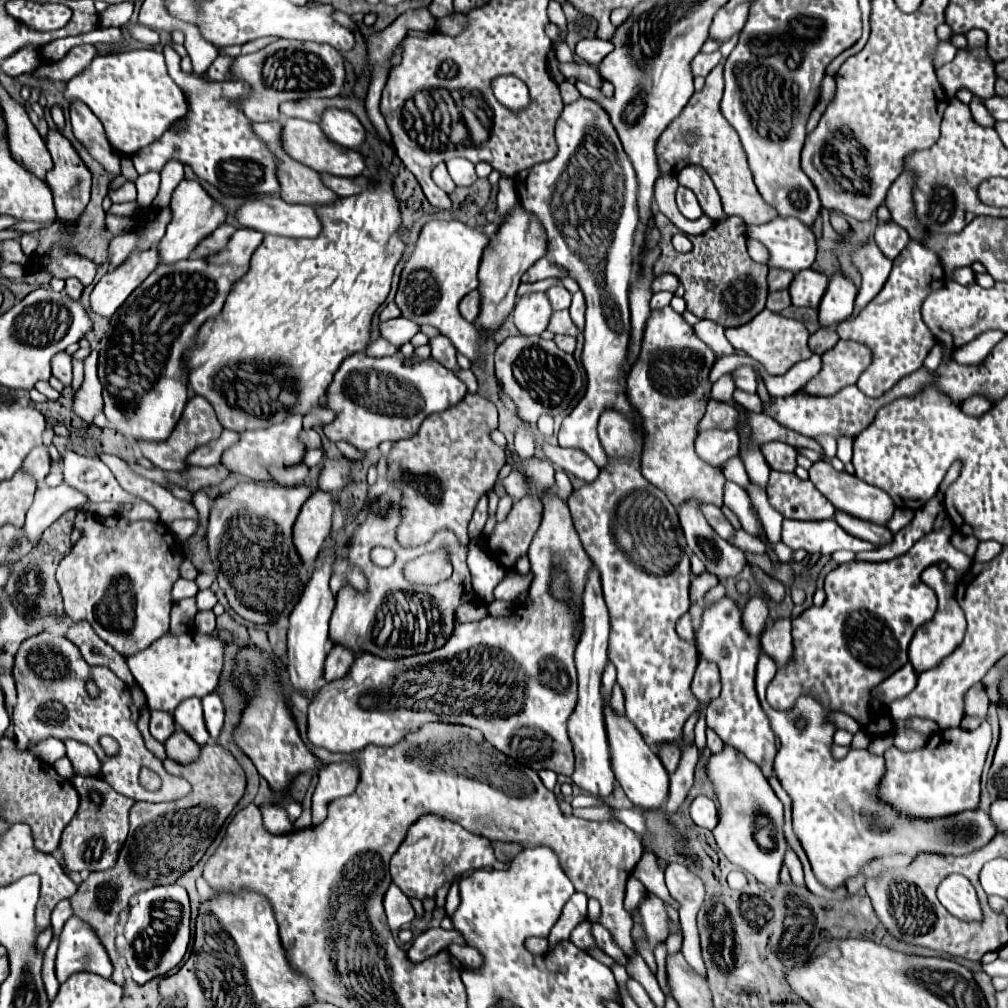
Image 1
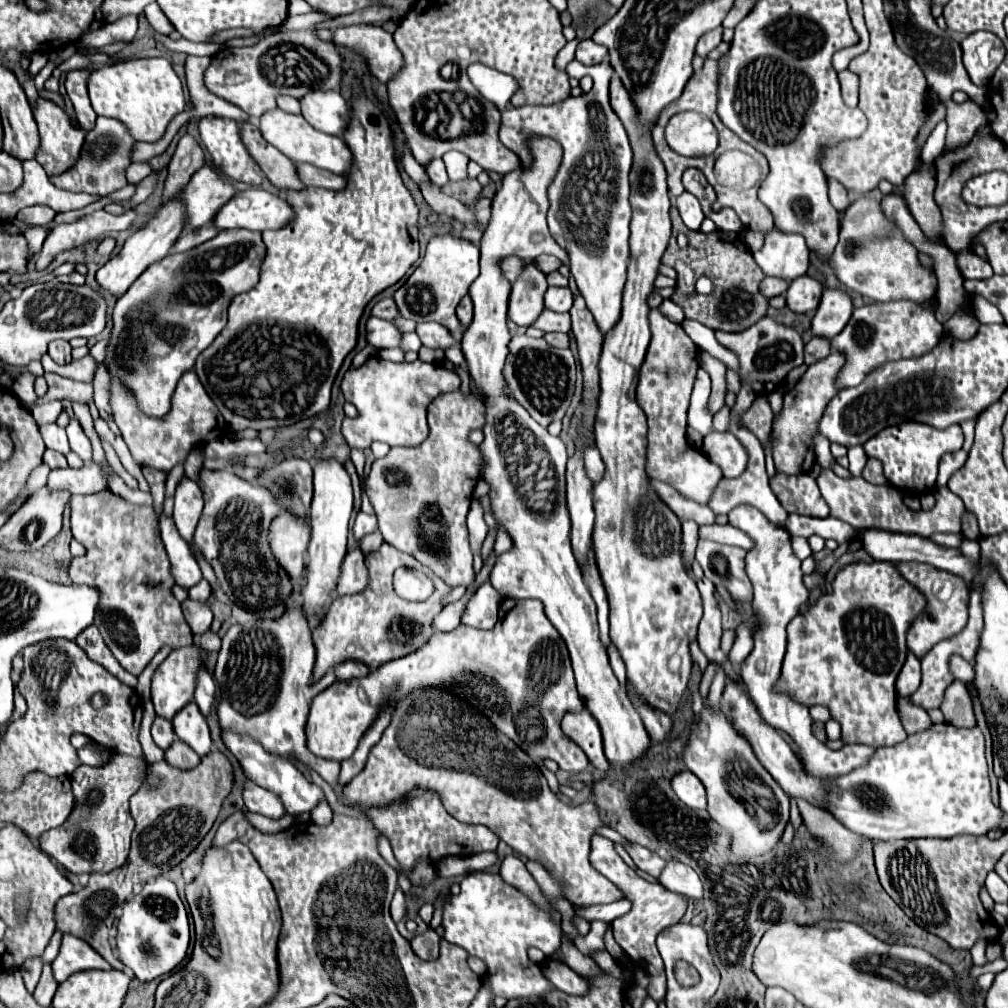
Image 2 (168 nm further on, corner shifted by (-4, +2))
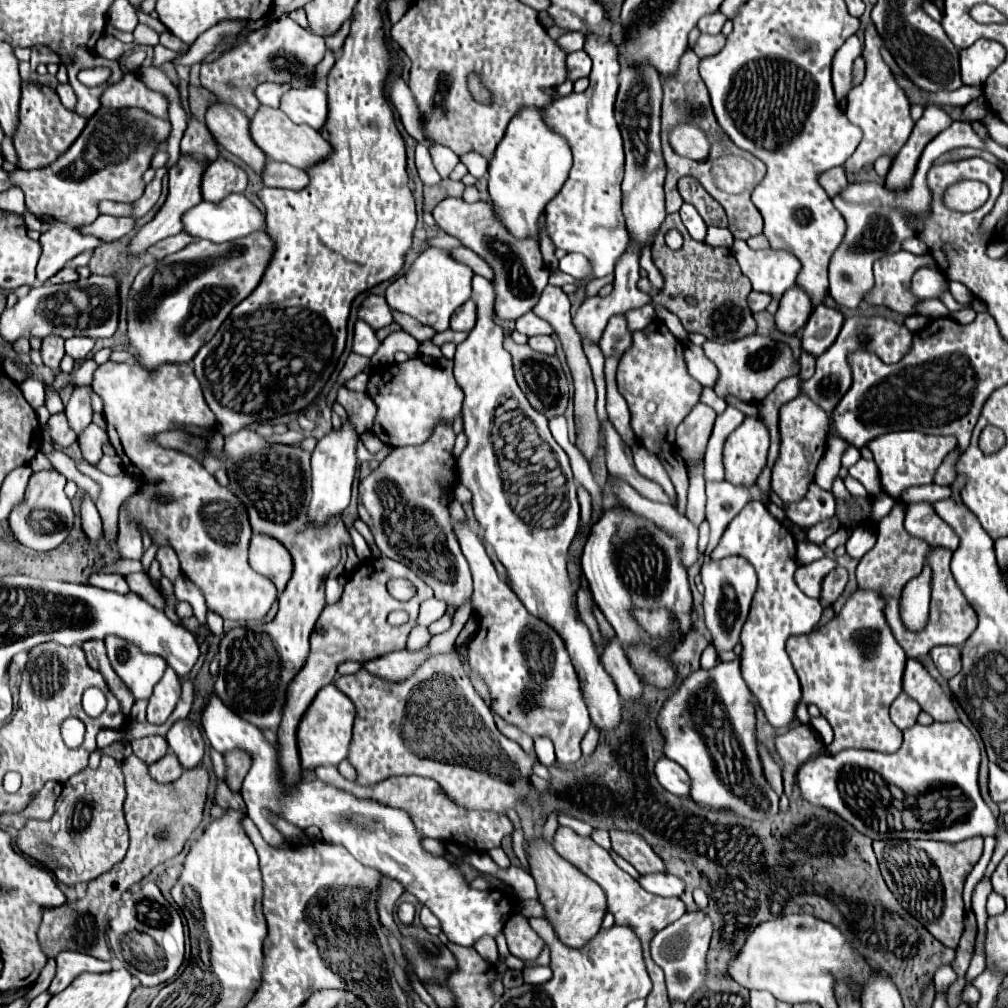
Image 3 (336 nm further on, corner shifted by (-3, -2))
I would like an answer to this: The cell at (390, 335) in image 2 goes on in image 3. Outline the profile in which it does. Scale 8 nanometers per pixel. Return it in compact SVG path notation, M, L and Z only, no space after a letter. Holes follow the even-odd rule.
M356 321L354 325L354 343L352 343L352 351L364 357L372 357L378 349L380 341L376 339L376 333L372 327L368 327L368 323L364 321Z

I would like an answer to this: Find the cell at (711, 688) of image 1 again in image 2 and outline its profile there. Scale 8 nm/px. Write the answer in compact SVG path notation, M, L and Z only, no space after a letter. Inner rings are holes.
M703 577L697 581L699 591L701 591L701 599L703 599L703 619L699 623L699 647L701 651L707 655L707 659L711 663L721 663L725 659L723 651L721 651L721 635L723 635L723 627L721 627L721 611L719 611L719 603L715 599L715 585Z

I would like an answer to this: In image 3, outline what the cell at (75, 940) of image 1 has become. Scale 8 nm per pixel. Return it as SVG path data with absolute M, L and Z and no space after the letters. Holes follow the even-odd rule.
M64 951L56 957L56 977L48 989L50 995L60 993L62 989L66 989L80 973L106 973L112 971L112 963L110 961L100 961L96 957L84 955L84 953L72 953L72 951Z

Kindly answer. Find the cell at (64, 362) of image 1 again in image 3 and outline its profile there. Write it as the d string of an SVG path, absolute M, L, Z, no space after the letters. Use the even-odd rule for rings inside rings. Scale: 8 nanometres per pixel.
M48 335L42 339L42 347L40 347L40 355L44 365L48 365L50 369L58 369L62 357L64 357L64 339L56 337L56 335Z

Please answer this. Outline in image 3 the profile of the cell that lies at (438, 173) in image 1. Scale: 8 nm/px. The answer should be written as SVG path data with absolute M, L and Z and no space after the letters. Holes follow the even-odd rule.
M418 143L416 145L416 169L418 169L418 177L422 179L424 185L436 185L442 179L438 175L438 171L434 169L434 163L430 159L428 147L424 143Z

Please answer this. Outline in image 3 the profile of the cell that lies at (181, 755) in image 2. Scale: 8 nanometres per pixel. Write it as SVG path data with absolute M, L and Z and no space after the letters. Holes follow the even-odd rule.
M164 755L160 761L148 767L148 773L156 783L172 783L184 773L184 769L180 763L176 763L176 759L172 759L172 755Z

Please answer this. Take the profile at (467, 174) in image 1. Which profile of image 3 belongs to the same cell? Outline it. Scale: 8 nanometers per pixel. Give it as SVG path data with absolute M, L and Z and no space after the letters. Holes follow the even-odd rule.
M438 143L430 145L430 157L432 157L432 161L434 161L436 171L442 175L442 179L448 179L450 171L452 171L452 169L456 167L456 163L460 161L458 155L456 155L452 149L448 149L448 147L444 147L444 145L438 145Z

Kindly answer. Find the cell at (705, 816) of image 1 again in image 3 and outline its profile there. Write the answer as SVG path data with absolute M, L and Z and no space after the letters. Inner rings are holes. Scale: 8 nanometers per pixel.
M662 757L656 761L656 767L654 767L654 773L656 773L656 779L658 783L678 795L678 797L684 797L690 793L690 783L688 783L688 775L684 775L684 769L676 763L672 763L668 757Z

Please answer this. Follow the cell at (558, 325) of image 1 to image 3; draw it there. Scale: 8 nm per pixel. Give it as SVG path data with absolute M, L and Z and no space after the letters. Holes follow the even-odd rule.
M528 311L526 315L522 315L520 319L516 319L516 331L522 335L552 335L552 327L548 327L546 321L542 321L540 317L536 317L532 311Z

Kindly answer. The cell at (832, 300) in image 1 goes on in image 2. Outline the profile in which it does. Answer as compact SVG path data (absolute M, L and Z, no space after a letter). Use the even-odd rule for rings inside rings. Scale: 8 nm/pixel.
M825 289L819 309L813 317L813 335L821 337L835 337L851 319L853 313L853 301L851 297L841 289Z

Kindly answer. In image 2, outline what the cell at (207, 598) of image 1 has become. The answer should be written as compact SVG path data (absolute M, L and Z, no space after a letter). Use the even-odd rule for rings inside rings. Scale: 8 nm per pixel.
M185 599L181 605L183 605L183 613L185 613L185 619L187 619L193 635L199 635L211 627L213 613L205 601Z

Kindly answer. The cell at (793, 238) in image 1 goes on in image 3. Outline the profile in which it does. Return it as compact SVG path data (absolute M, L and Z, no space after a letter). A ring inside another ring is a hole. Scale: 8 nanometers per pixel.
M734 241L732 255L750 279L754 291L776 297L796 285L800 261L790 251L754 251L746 245L746 241Z

